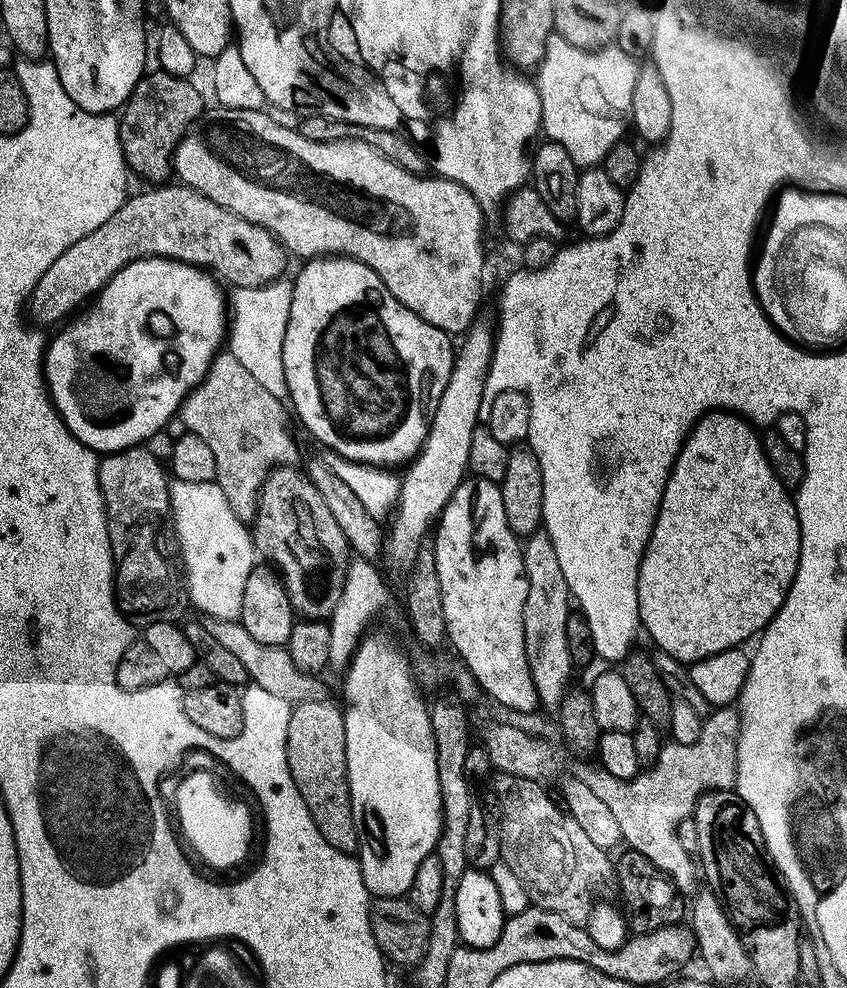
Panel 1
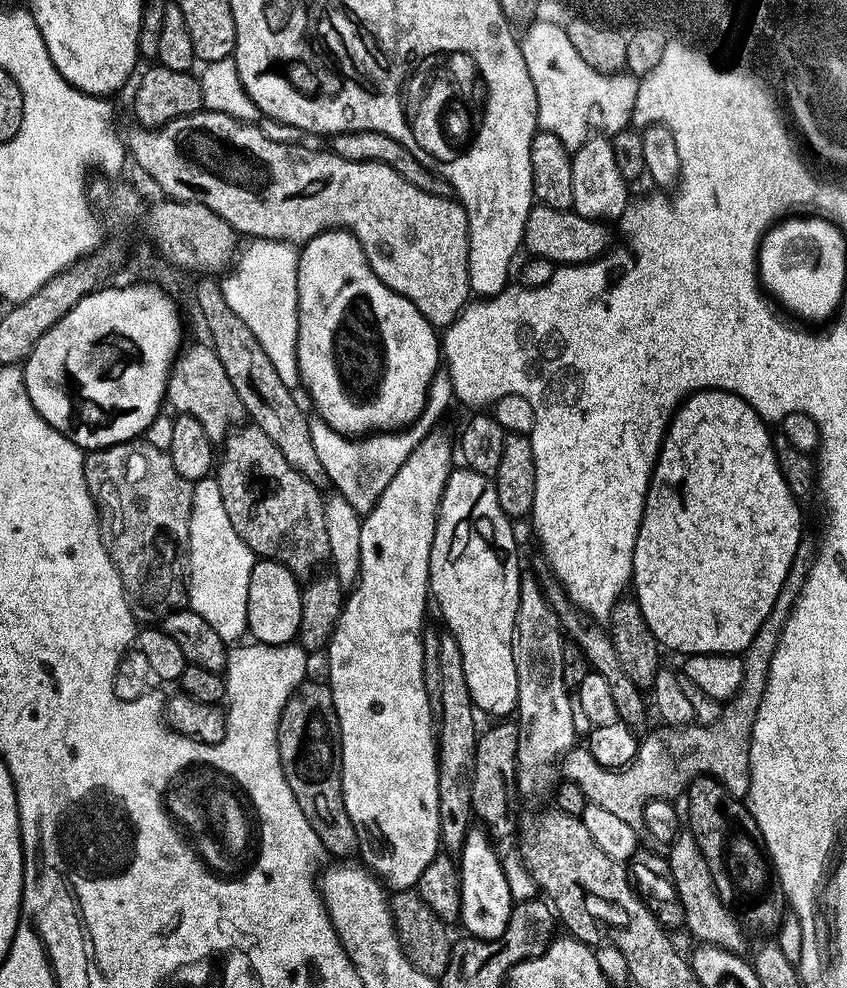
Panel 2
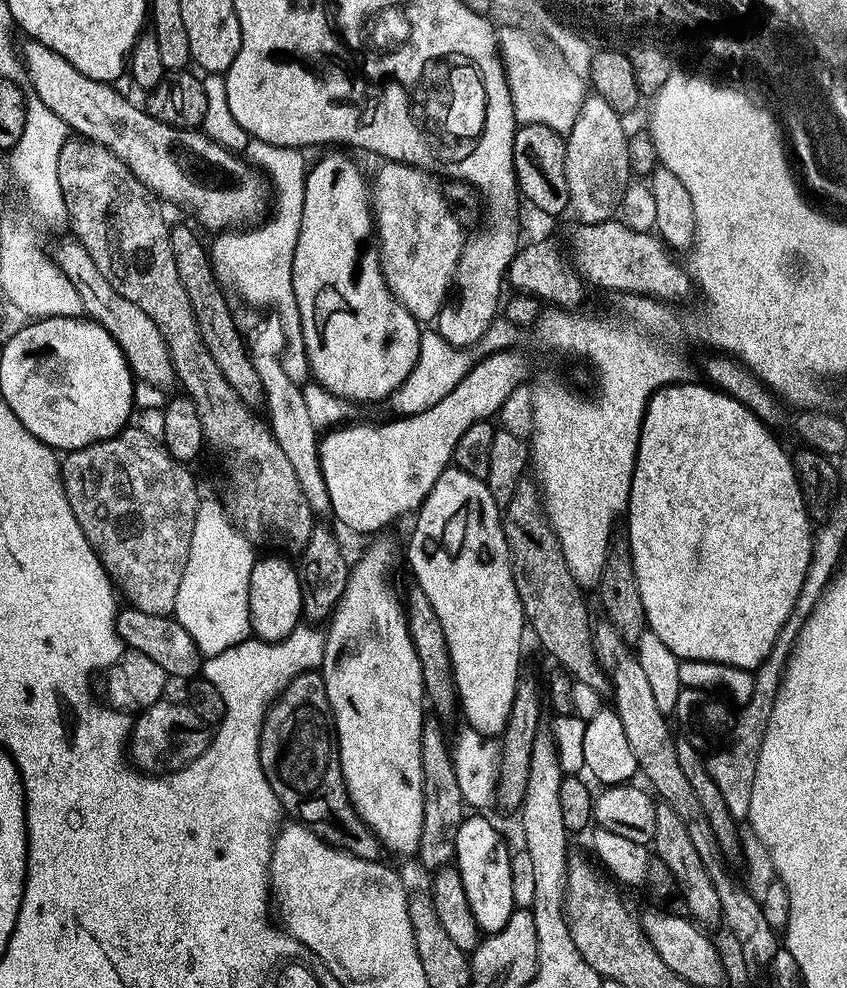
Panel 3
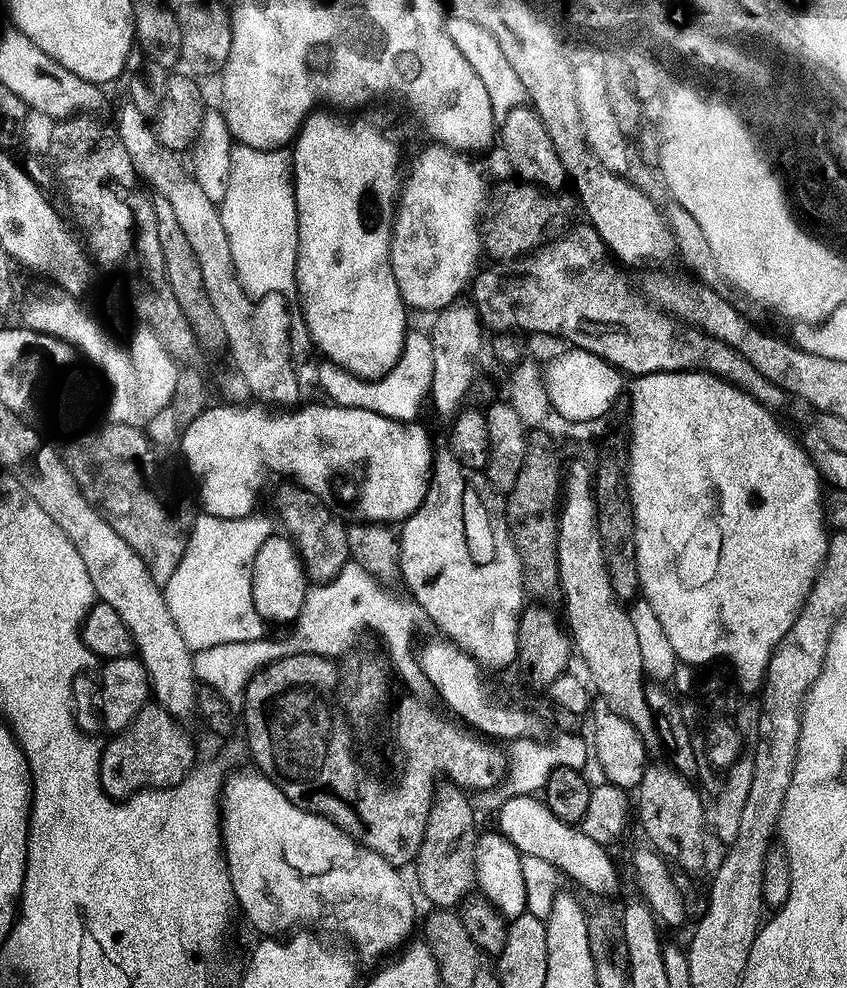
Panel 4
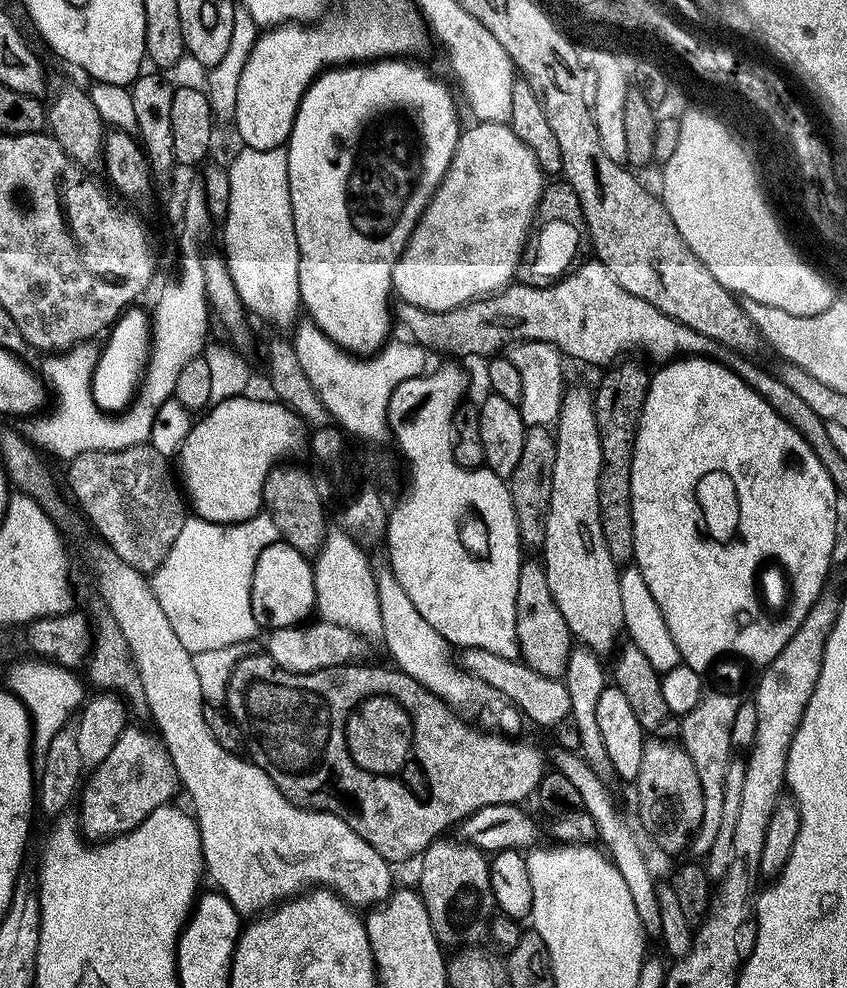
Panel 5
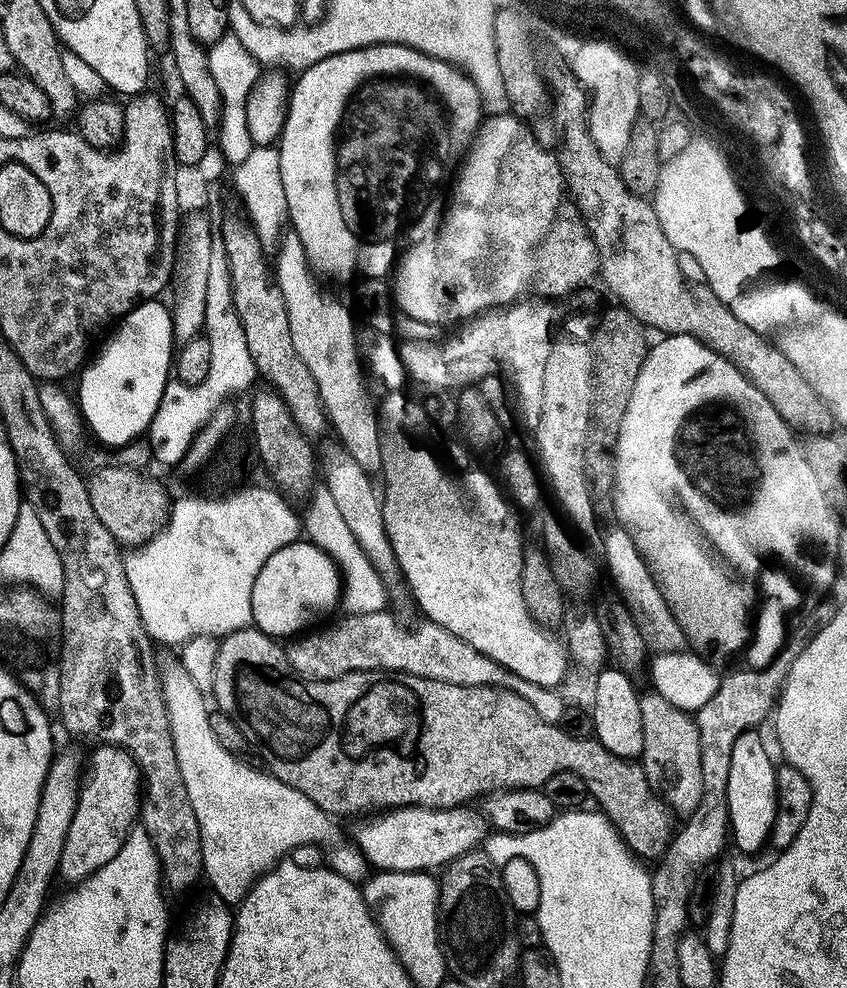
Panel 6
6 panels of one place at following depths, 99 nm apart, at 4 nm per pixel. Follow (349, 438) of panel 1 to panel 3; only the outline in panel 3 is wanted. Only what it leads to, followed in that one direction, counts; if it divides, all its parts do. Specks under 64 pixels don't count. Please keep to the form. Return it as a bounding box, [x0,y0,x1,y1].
[292,150,421,402]

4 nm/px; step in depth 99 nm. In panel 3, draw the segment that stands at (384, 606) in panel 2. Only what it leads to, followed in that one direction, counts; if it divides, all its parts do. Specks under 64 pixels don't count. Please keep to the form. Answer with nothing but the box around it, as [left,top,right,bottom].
[322,540,426,857]

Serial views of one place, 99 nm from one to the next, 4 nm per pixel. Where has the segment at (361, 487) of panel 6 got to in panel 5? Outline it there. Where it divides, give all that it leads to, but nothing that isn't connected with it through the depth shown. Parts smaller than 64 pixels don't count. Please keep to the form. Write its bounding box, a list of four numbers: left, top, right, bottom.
[372,562,526,734]

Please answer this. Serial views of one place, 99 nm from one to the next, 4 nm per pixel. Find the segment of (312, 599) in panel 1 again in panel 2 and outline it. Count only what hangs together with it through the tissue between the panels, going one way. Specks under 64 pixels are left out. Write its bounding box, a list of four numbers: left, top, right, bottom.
[214,422,329,578]

